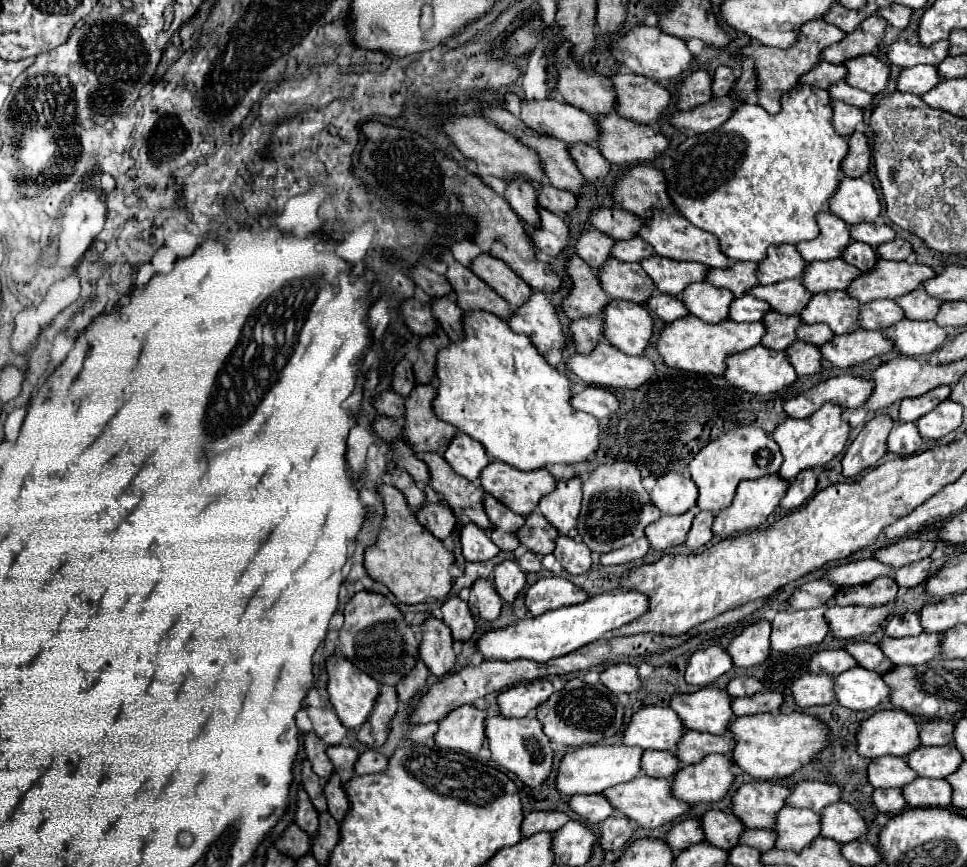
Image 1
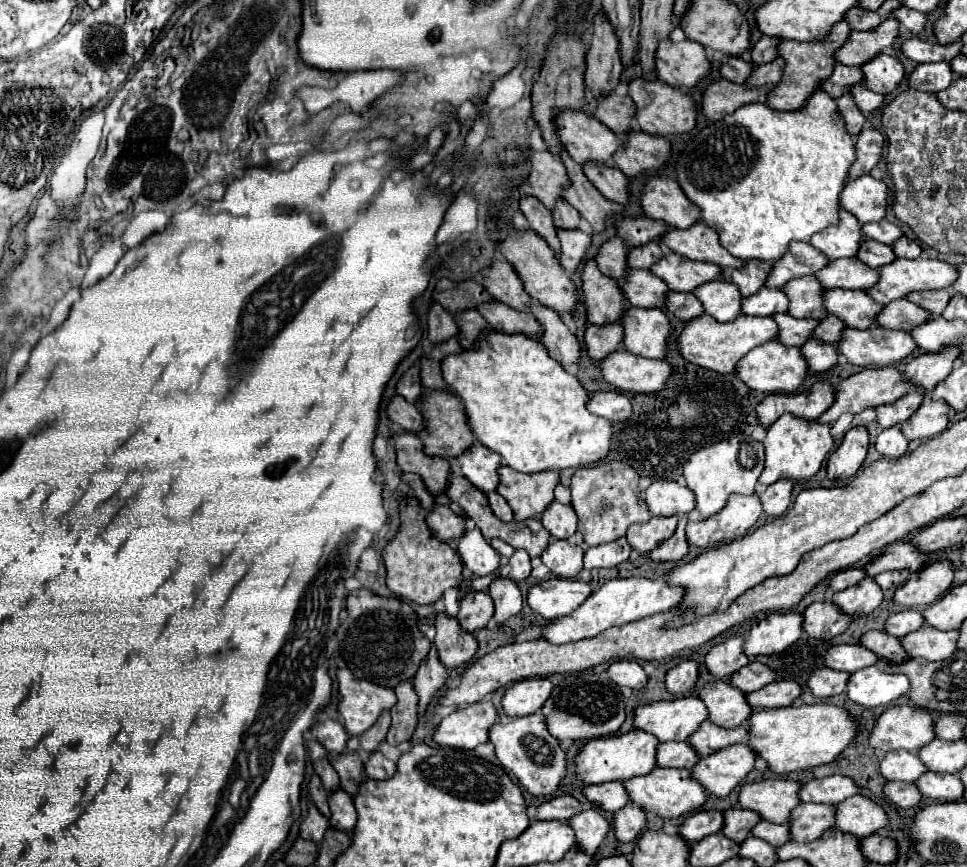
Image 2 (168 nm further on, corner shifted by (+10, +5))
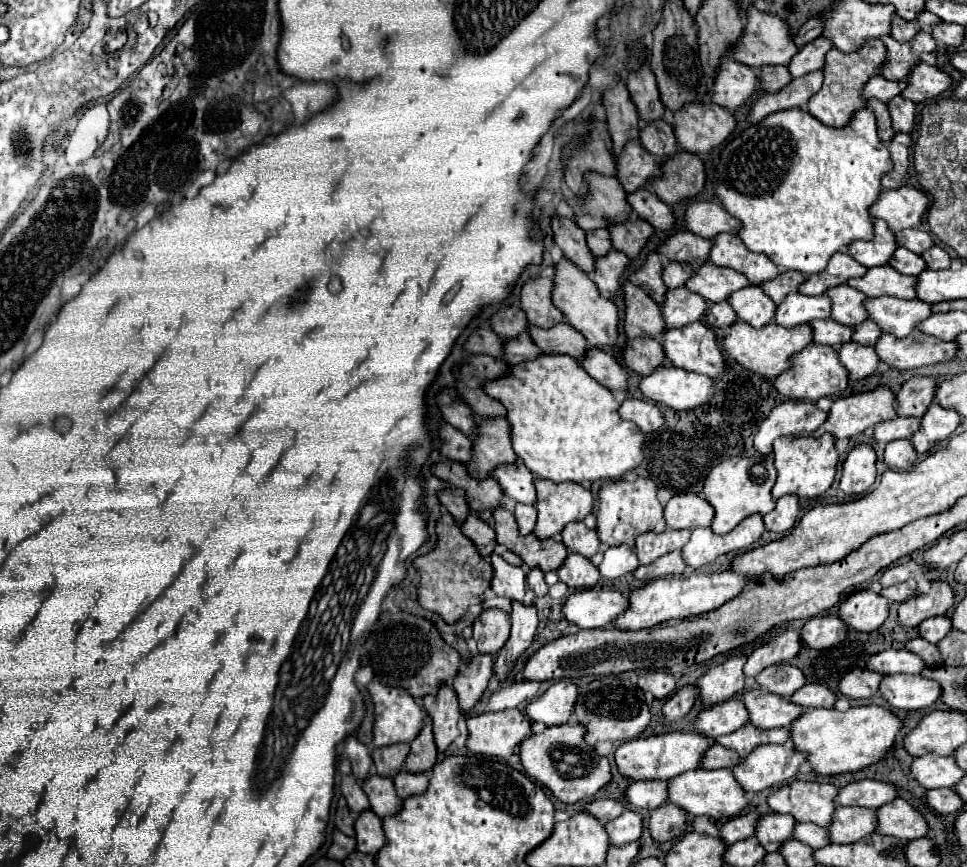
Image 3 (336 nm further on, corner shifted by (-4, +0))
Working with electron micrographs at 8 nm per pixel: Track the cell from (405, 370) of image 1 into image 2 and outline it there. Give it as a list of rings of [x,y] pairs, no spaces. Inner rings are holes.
[[[409,368],[403,378],[397,384],[397,392],[403,394],[411,404],[419,404],[421,394],[423,394],[423,386],[421,386],[421,376],[419,376],[419,368]]]

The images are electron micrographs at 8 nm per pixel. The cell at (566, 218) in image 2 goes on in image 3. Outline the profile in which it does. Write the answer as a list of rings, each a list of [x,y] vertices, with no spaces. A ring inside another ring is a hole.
[[[595,229],[593,233],[589,231],[587,233],[587,245],[595,255],[605,255],[609,249],[613,249],[607,229]]]

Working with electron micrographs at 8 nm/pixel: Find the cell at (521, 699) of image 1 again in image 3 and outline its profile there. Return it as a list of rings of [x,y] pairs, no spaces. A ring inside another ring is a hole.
[[[555,681],[543,695],[539,695],[527,705],[525,713],[531,721],[561,725],[569,719],[577,693],[579,689],[571,681]]]

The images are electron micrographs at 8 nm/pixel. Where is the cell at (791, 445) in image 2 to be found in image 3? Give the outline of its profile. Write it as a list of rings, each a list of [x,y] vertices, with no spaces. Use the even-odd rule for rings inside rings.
[[[825,433],[821,437],[779,437],[773,443],[777,483],[773,487],[773,499],[783,495],[799,495],[799,497],[819,497],[825,493],[837,473],[839,453],[835,449],[835,437]]]

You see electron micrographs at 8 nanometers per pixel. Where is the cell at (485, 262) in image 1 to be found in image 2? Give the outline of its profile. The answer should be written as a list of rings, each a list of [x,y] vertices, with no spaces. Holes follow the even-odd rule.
[[[495,260],[489,268],[489,276],[483,282],[485,290],[497,300],[513,310],[529,312],[531,296],[523,288],[523,280],[509,262]]]

